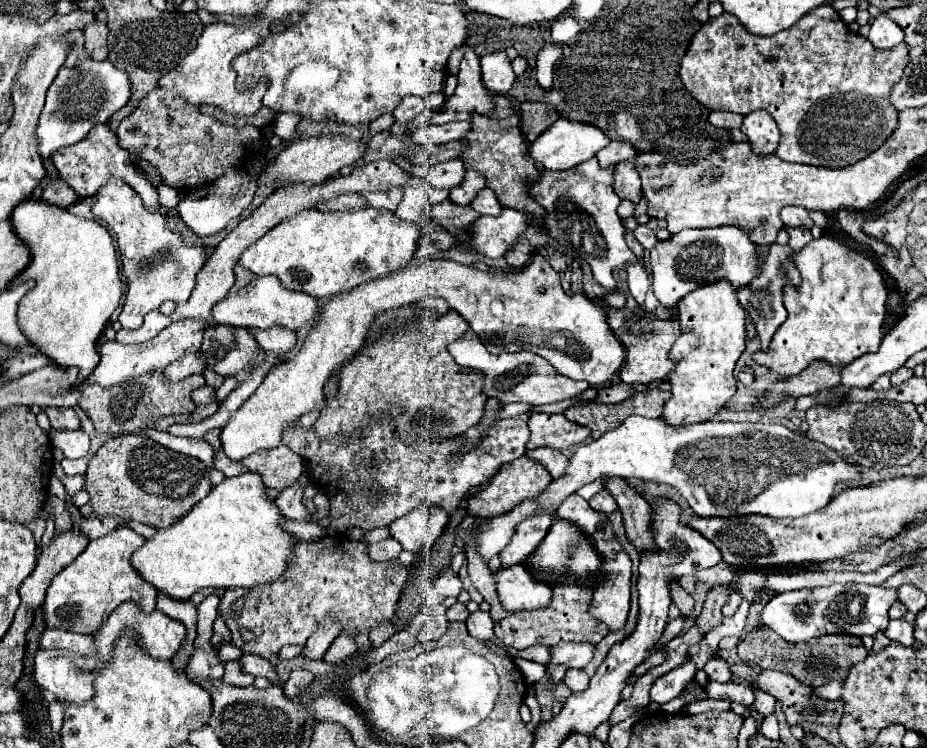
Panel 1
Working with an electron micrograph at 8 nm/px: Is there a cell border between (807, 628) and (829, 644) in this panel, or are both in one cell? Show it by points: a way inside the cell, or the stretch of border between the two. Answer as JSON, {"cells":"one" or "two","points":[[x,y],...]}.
{"cells":"two","points":[[768,628],[776,632],[777,636],[790,643],[801,643],[802,641],[809,641],[824,635],[833,634],[857,635],[862,638]]}

